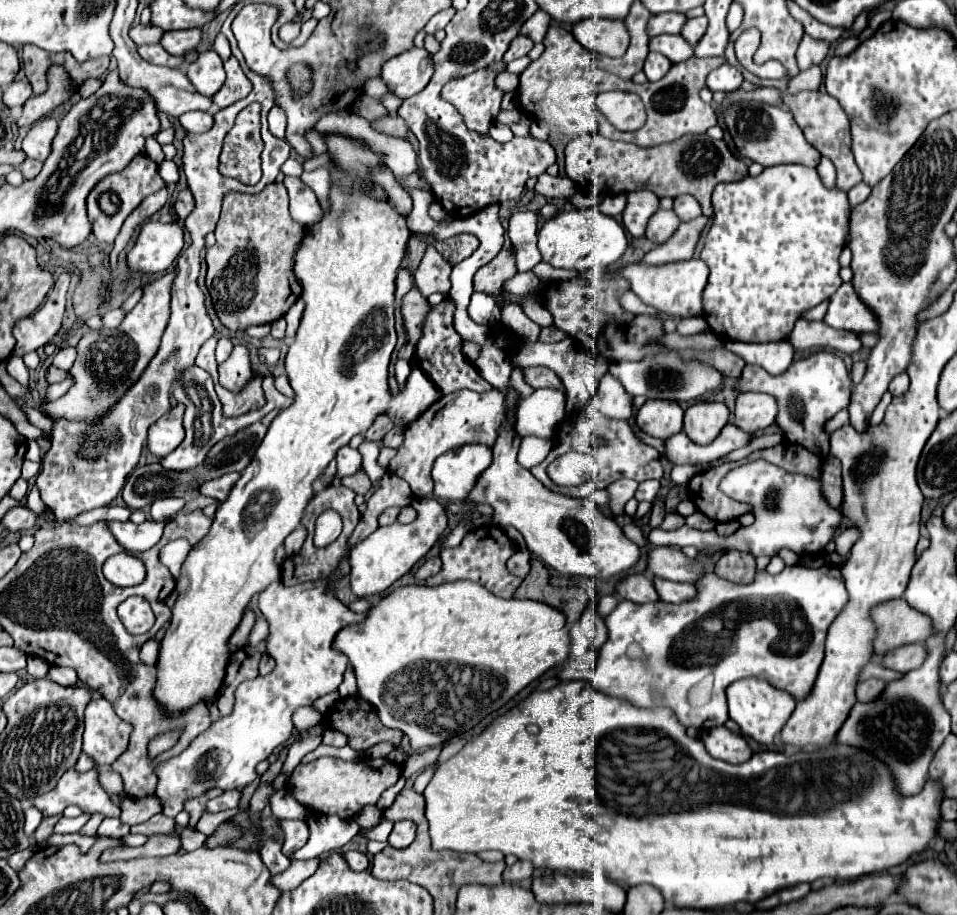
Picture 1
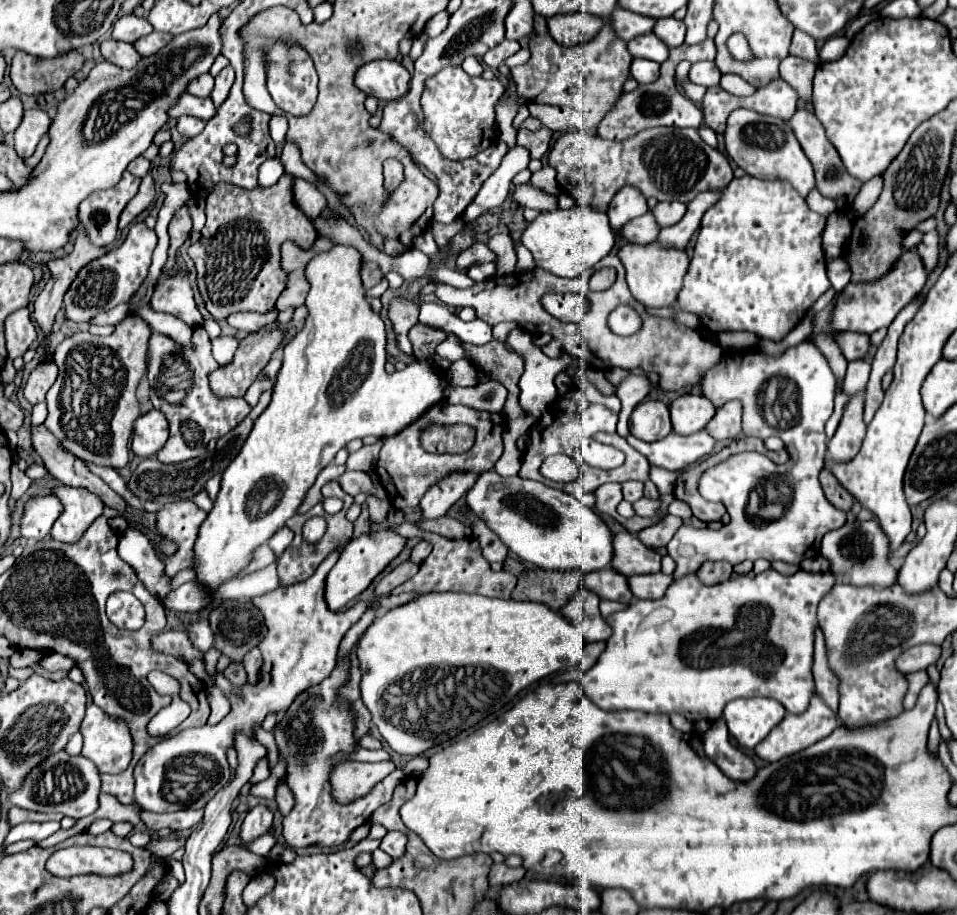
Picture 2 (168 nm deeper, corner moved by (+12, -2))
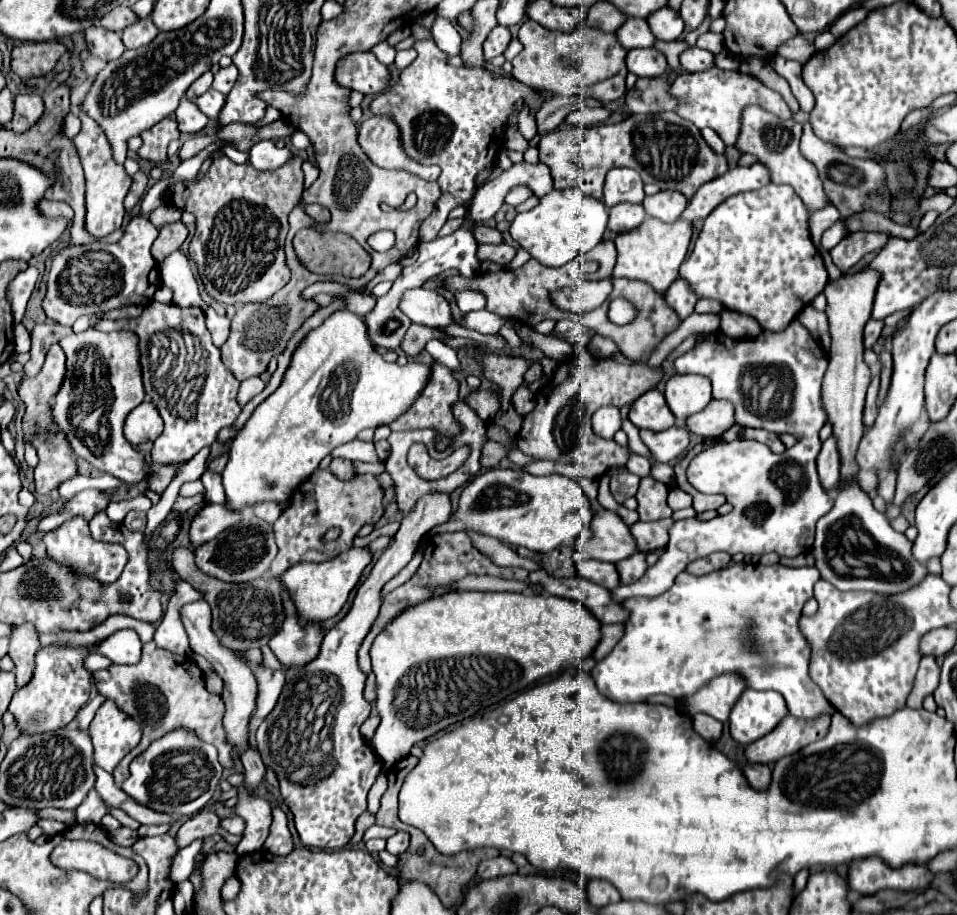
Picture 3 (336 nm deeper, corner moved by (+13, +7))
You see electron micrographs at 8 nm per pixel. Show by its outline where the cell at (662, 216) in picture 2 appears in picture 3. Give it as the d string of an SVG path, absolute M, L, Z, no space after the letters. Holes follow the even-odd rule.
M674 190L646 196L642 202L648 216L664 220L664 222L676 222L680 218L680 214L684 212L686 204L688 204L688 200L684 198L684 194L674 192Z

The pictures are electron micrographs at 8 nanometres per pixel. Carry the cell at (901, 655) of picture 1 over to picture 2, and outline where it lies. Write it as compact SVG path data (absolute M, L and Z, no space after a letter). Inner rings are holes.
M915 645L907 649L899 659L897 659L897 669L903 673L913 673L927 669L929 665L937 663L941 657L941 647L939 645Z

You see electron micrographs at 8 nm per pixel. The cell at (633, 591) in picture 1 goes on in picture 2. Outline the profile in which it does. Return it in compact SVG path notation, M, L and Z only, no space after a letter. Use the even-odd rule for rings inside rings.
M615 569L605 571L593 571L593 575L585 575L583 585L597 593L601 599L619 601L619 603L631 603L633 593L627 585L627 577L617 573Z

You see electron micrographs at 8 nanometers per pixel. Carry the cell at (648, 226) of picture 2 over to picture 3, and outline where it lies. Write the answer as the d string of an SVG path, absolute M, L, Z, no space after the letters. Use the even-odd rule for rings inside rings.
M636 204L636 206L616 206L616 210L610 210L608 214L610 214L608 228L616 234L630 232L646 220L646 210L640 204Z

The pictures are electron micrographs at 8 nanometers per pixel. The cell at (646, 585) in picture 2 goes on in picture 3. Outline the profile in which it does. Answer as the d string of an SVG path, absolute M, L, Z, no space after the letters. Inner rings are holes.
M634 554L632 558L626 558L624 562L616 564L618 568L618 574L620 574L620 582L622 584L632 584L632 582L638 582L646 570L648 570L648 564L646 564L646 554Z

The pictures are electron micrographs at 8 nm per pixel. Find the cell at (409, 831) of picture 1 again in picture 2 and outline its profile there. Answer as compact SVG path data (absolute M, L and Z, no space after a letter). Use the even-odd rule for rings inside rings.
M389 831L385 837L383 837L383 843L381 843L381 849L391 855L393 859L399 859L405 855L405 845L407 845L407 837L399 831Z

